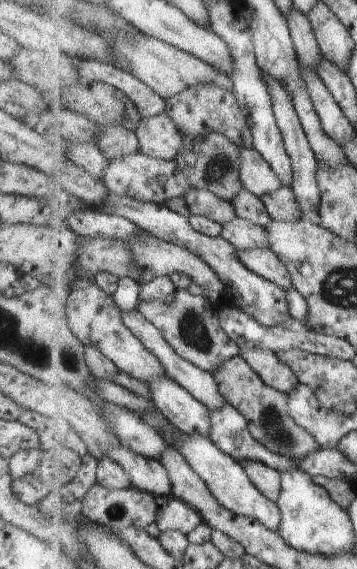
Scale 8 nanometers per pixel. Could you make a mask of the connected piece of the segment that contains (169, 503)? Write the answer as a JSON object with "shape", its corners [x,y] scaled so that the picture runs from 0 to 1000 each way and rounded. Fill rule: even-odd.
{"shape":[[[490,868],[445,872],[443,889],[448,907],[440,919],[457,935],[504,931],[529,940],[574,916],[574,907],[549,891]]]}

